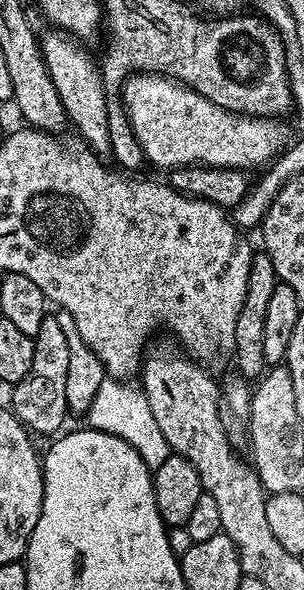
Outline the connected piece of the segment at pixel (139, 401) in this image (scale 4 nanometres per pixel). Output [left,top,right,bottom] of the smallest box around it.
[87,379,171,470]

